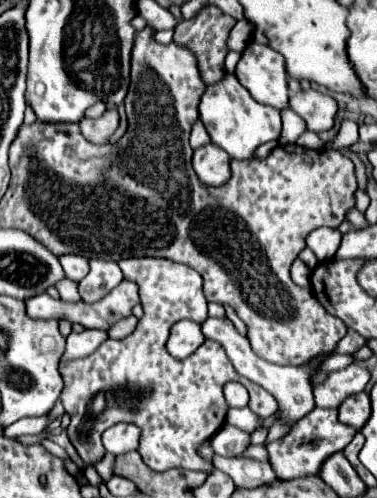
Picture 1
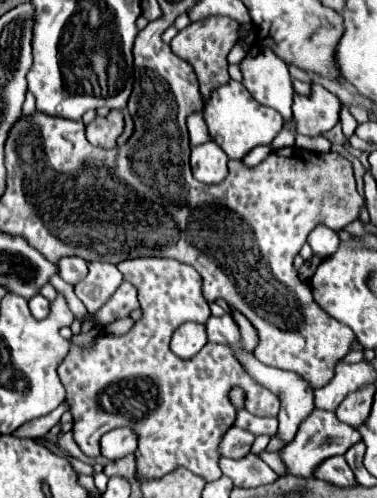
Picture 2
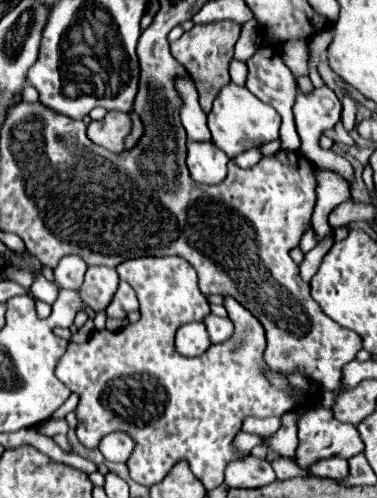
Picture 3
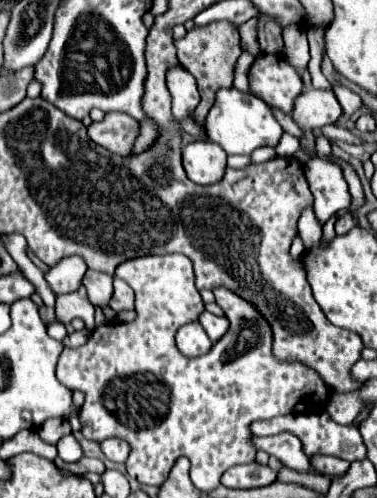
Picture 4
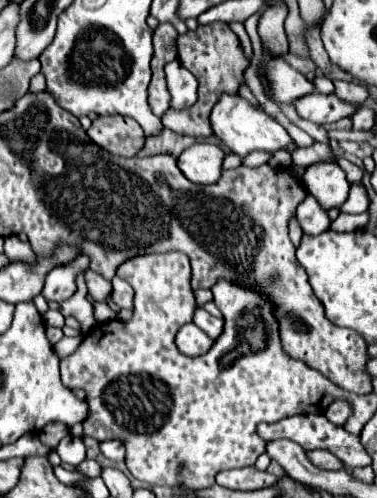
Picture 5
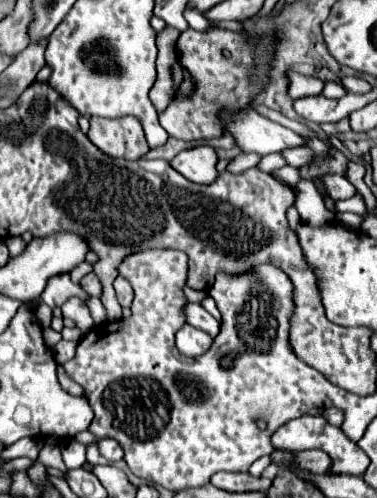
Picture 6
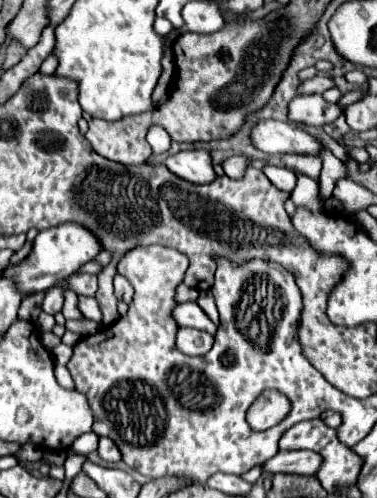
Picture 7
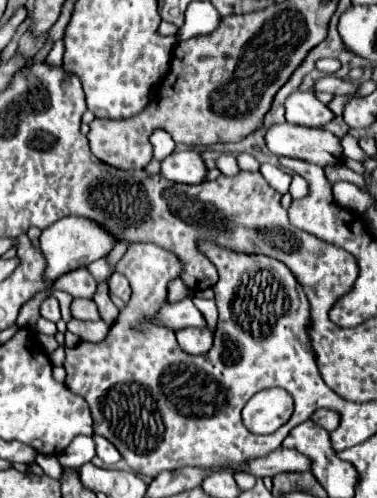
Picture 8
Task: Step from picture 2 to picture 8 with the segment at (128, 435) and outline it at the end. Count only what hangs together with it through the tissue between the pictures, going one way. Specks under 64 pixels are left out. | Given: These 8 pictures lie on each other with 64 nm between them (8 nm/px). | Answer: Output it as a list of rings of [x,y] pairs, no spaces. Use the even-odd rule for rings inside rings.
[[[92,436],[94,438],[94,444],[96,444],[96,456],[102,460],[102,462],[106,462],[106,464],[116,464],[122,456],[120,456],[120,452],[114,448],[114,444],[110,444],[106,438],[102,438],[102,436]]]

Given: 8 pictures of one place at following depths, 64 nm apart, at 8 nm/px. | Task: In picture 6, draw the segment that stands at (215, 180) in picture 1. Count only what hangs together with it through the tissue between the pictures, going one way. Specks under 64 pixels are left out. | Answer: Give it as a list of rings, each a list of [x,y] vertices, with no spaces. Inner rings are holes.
[[[196,146],[190,150],[182,150],[176,154],[170,164],[176,172],[186,176],[188,180],[196,184],[212,184],[218,176],[216,172],[216,150],[210,146]]]

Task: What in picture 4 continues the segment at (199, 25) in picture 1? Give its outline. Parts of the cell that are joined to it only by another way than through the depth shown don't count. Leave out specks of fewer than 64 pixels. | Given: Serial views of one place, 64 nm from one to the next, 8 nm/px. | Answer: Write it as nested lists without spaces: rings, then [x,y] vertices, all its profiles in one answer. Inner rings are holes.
[[[212,22],[208,26],[196,26],[184,38],[176,40],[176,48],[178,48],[180,66],[184,66],[198,82],[198,92],[200,92],[202,100],[196,106],[192,116],[194,116],[196,124],[204,126],[206,114],[216,100],[216,92],[220,88],[232,86],[232,82],[234,82],[234,68],[236,68],[236,60],[240,56],[238,28],[230,22]]]

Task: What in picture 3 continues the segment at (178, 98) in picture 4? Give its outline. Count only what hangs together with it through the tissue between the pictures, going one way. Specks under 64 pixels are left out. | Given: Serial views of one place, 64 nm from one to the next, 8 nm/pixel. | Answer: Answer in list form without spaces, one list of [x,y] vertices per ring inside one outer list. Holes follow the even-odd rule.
[[[178,78],[176,80],[176,90],[178,96],[182,98],[182,106],[180,106],[180,122],[186,128],[188,140],[192,142],[204,142],[210,140],[210,132],[206,126],[206,114],[202,112],[200,104],[198,104],[198,92],[194,86],[194,80],[188,78]]]

